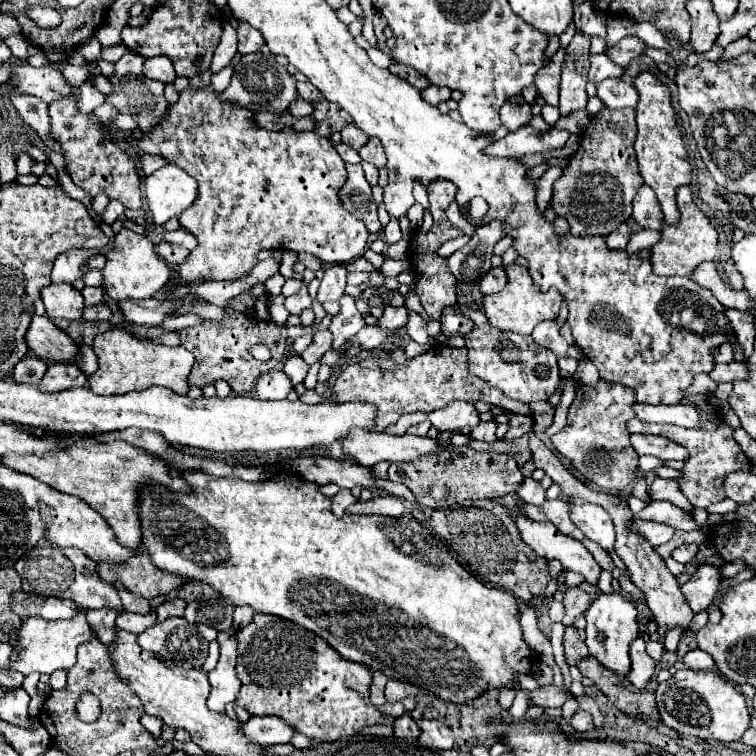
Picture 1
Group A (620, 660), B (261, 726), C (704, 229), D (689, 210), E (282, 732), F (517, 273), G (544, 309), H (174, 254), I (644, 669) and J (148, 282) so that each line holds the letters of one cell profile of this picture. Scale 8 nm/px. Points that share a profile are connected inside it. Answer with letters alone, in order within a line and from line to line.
A
B E
C D
F G
H
I
J

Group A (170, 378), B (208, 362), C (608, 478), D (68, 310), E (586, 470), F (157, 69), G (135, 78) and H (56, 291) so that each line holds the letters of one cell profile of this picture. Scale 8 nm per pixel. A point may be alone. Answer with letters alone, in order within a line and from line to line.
A
B
C E
D H
F
G

